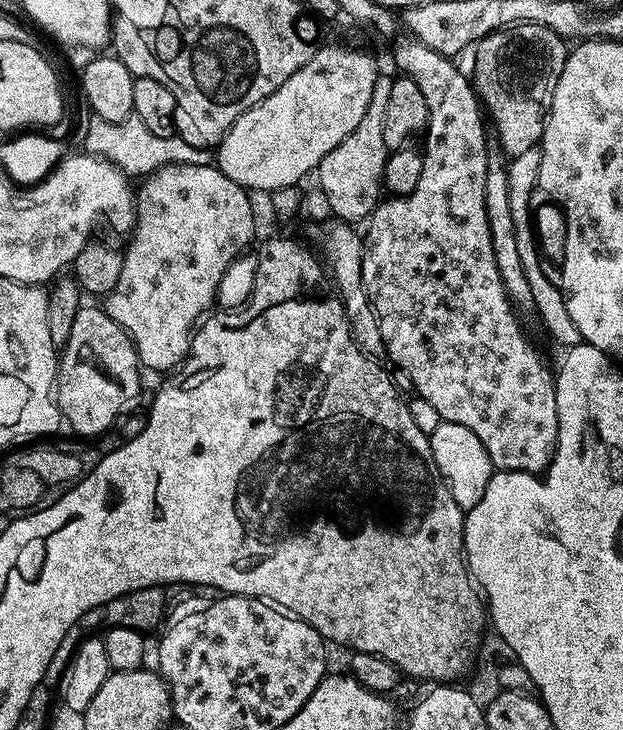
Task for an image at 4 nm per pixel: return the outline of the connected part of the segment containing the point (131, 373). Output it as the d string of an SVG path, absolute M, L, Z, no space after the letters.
M81 307L68 343L58 356L54 399L63 423L80 436L102 435L133 407L132 399L141 395L141 367L132 339L108 317L107 311L103 307Z

